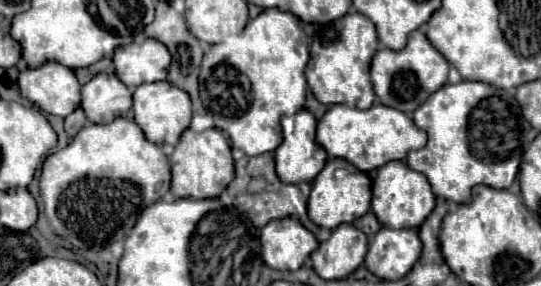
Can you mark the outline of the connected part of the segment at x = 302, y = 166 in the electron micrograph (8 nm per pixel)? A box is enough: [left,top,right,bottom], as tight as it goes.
[276,109,326,183]

